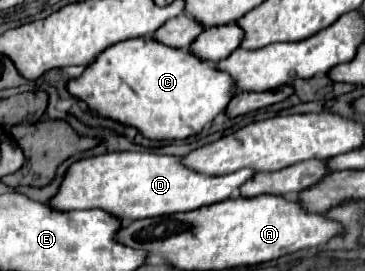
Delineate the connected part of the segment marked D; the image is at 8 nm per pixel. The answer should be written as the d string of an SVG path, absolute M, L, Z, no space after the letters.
M109 152L73 162L67 168L57 194L47 204L61 212L99 208L123 222L129 222L151 216L189 212L221 202L237 194L239 186L253 174L253 170L243 168L223 176L205 176L181 166L177 156L161 156L153 152Z

